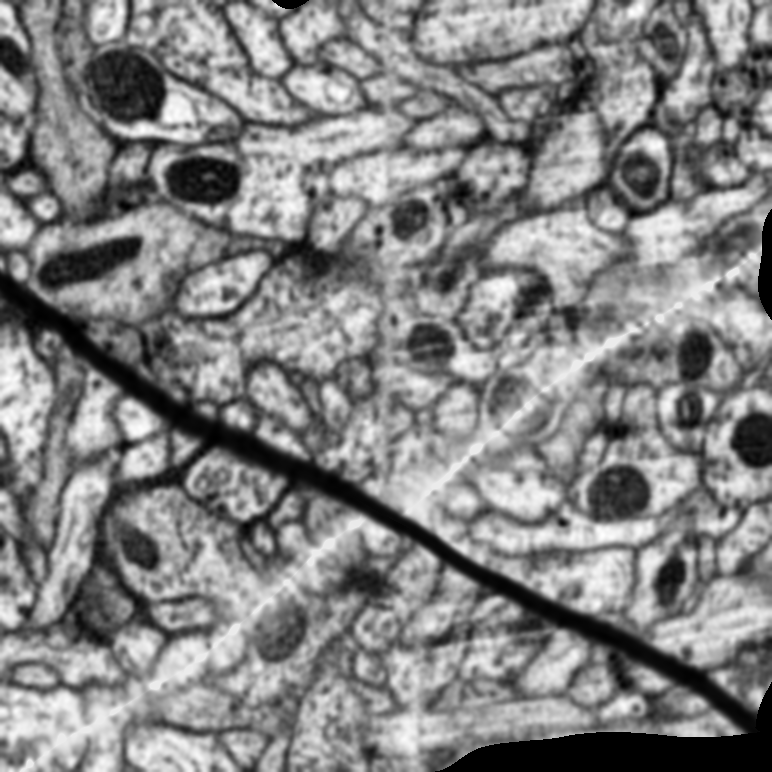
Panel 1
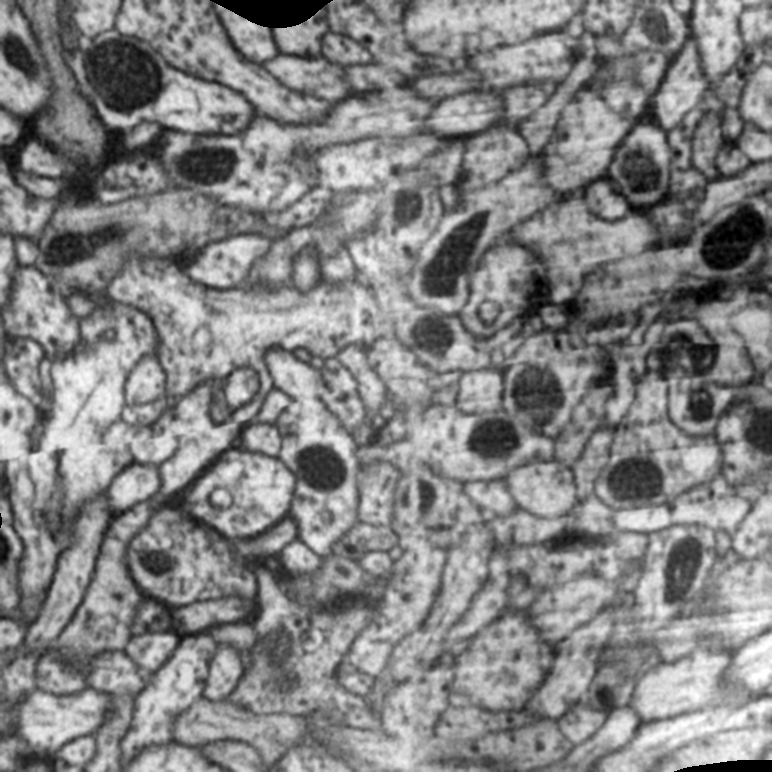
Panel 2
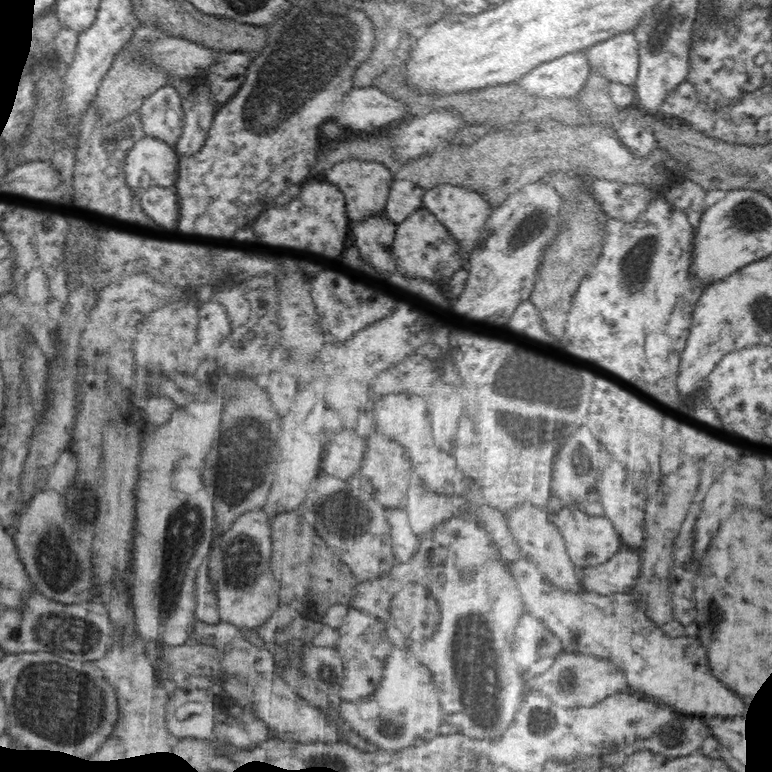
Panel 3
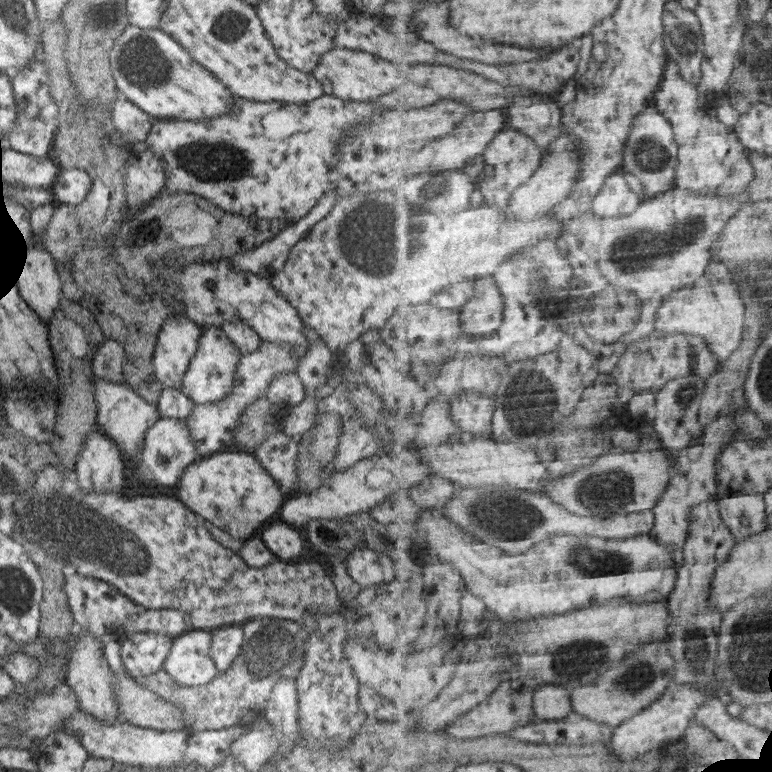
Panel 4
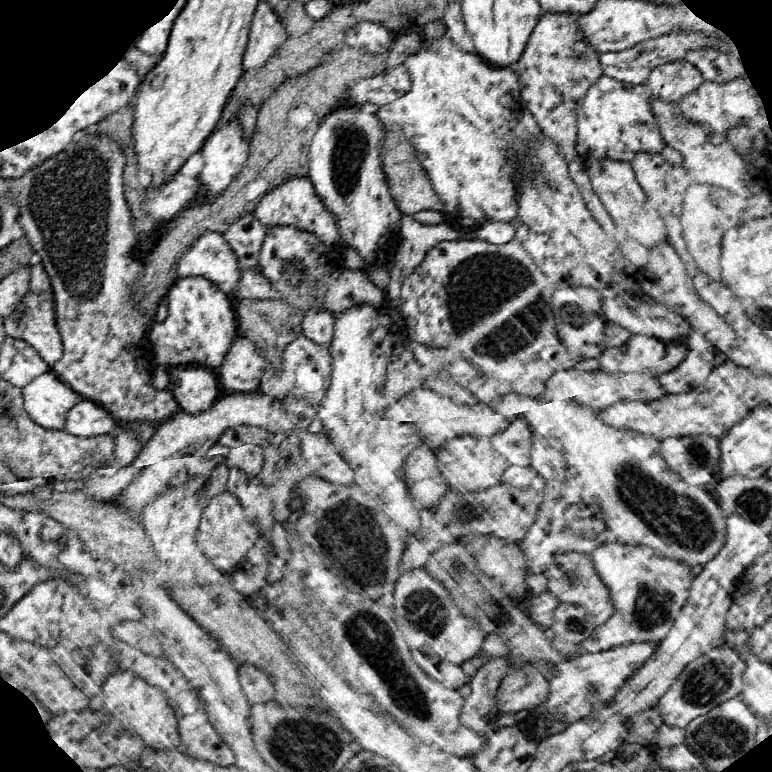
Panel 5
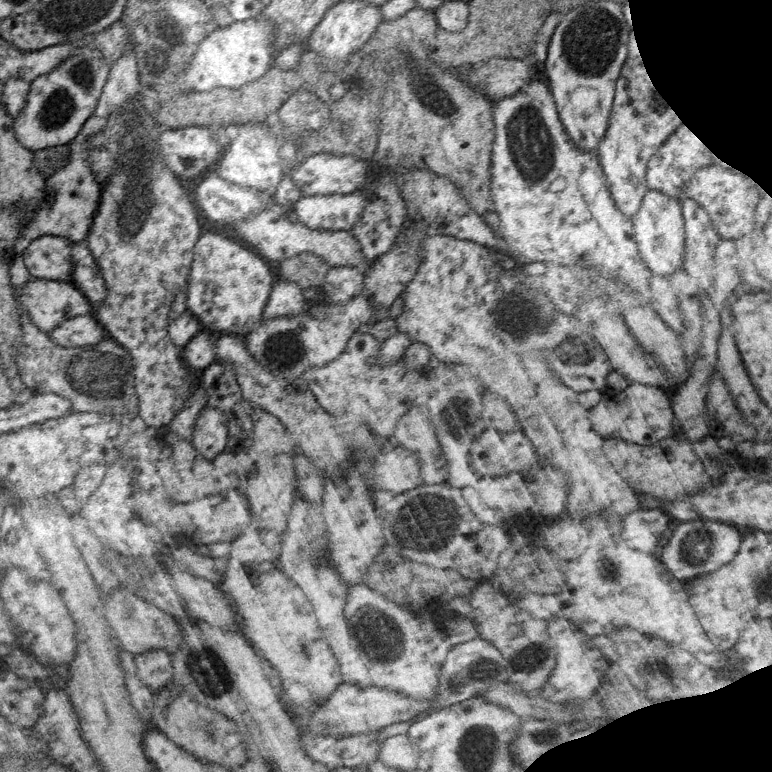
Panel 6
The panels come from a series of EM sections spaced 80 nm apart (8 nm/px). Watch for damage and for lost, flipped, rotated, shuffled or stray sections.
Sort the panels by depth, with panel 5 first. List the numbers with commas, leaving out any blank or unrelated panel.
5, 3, 4, 6, 1, 2

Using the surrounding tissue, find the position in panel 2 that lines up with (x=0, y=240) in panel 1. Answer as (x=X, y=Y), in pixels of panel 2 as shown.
(x=6, y=217)

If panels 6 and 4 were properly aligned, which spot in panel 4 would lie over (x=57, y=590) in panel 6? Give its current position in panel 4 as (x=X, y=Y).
(x=452, y=767)

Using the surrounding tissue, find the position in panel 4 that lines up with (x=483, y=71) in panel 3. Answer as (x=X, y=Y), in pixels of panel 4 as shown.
(x=47, y=349)

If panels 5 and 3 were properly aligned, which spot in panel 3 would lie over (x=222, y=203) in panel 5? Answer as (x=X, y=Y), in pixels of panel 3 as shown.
(x=413, y=164)

